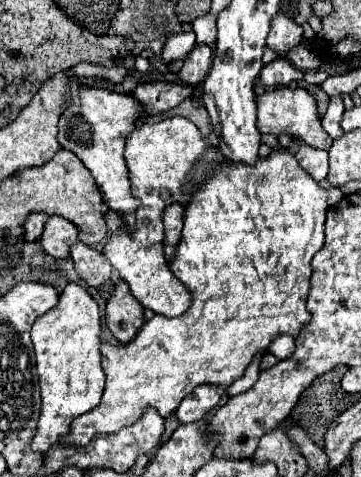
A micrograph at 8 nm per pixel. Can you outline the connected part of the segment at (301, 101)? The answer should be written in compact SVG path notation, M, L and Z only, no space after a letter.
M276 87L272 91L266 91L256 97L258 115L256 115L256 127L260 133L272 133L272 135L290 135L296 139L302 139L306 145L316 149L330 149L332 139L322 129L318 107L314 97L304 89L288 89L288 87Z

